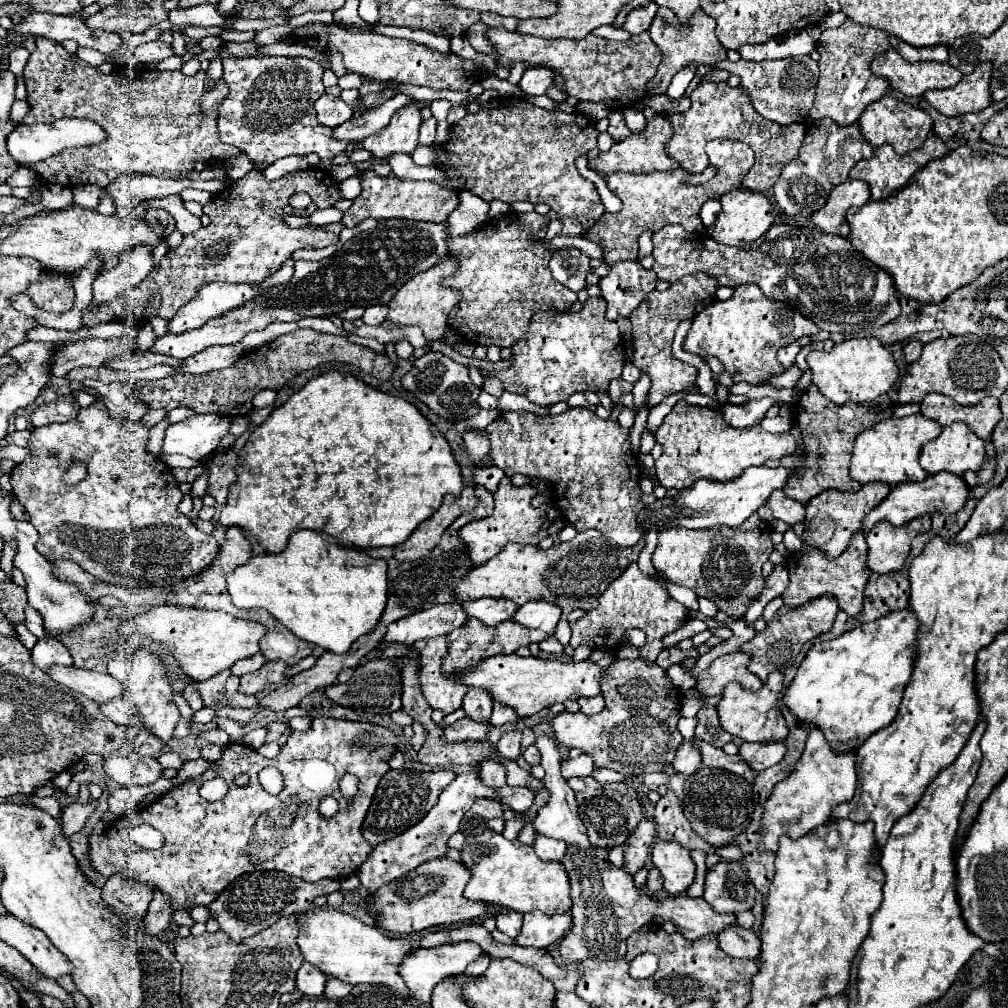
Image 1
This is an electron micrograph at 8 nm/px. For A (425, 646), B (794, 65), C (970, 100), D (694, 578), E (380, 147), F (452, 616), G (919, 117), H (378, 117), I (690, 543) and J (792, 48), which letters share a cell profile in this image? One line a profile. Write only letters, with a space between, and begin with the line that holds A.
A
B
C
D I
E
F
G
H
J

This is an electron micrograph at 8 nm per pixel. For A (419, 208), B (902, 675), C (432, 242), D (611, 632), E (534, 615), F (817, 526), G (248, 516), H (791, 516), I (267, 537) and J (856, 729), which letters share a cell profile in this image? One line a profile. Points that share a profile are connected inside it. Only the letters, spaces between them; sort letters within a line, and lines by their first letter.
A
B J
C
D
E
F
G I
H

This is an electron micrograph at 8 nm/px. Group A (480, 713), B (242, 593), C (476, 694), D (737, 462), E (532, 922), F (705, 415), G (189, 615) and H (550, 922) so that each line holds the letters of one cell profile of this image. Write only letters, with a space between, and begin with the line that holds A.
A C
B
D F
E H
G

